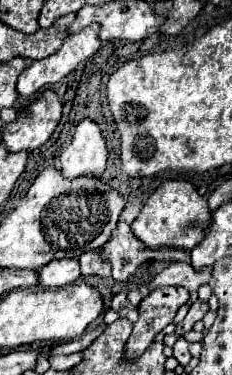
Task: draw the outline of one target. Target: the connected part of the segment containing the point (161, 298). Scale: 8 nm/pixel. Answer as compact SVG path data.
M163 287L163 289L151 291L151 293L139 303L139 321L133 325L133 333L131 333L129 341L127 341L127 357L137 357L137 355L141 355L141 353L155 341L157 333L161 333L161 329L167 327L167 325L173 321L177 309L179 309L181 305L185 305L187 301L189 301L189 291L183 289L183 287Z

